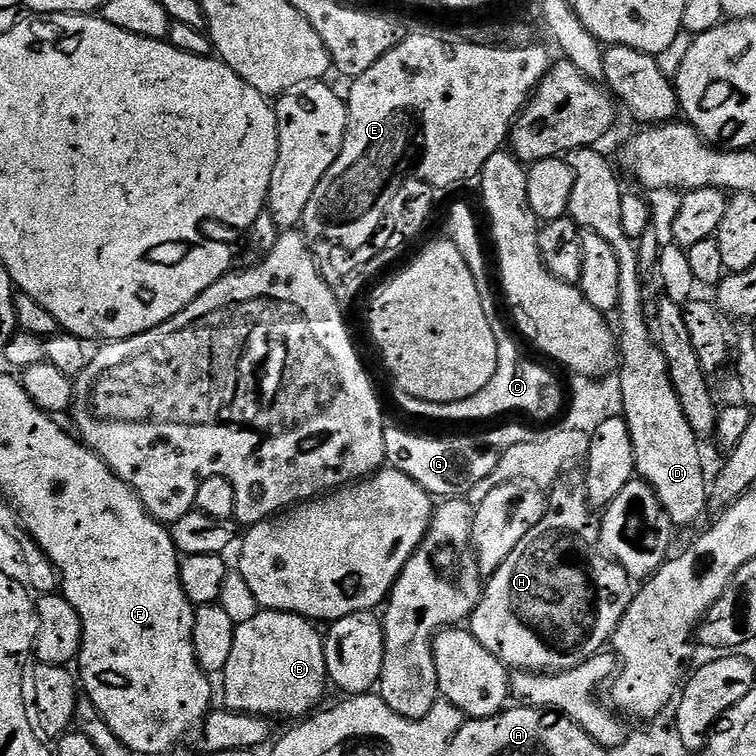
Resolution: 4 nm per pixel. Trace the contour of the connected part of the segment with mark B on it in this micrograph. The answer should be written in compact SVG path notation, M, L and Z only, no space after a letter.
M262 610L254 618L250 618L250 622L237 624L236 633L234 634L234 647L230 649L230 658L226 662L222 673L222 679L224 679L224 700L228 703L225 705L233 712L245 712L251 716L263 716L265 718L277 718L276 716L307 717L317 707L315 704L323 698L324 687L329 687L330 684L328 671L326 670L326 658L322 651L324 647L324 636L321 633L316 633L316 628L317 625L305 617L296 616L292 612L273 612L271 610Z

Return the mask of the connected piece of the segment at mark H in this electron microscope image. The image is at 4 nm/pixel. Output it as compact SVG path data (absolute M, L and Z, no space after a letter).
M556 486L551 489L546 500L544 517L538 522L538 526L531 528L526 534L526 538L522 538L522 542L518 542L518 546L514 546L510 558L506 558L506 562L502 562L502 566L498 566L498 570L493 576L487 577L482 588L480 605L470 613L470 631L472 635L478 638L478 642L482 642L482 646L486 646L486 650L490 650L490 654L494 654L512 670L554 672L573 668L584 660L590 659L591 656L597 655L611 641L612 635L615 634L616 627L622 622L622 618L626 614L634 595L634 588L631 588L633 585L630 583L630 577L626 574L626 570L622 570L620 564L615 564L613 560L608 559L600 547L600 526L593 509L589 505L585 489L583 487L560 487Z

